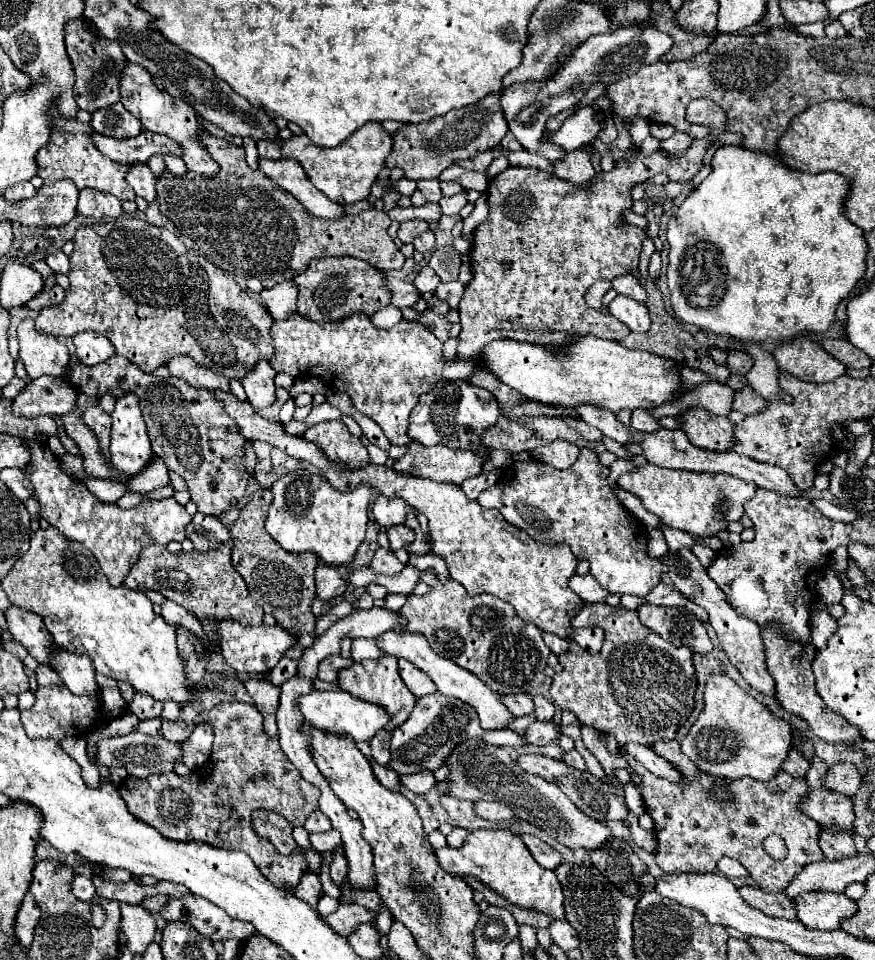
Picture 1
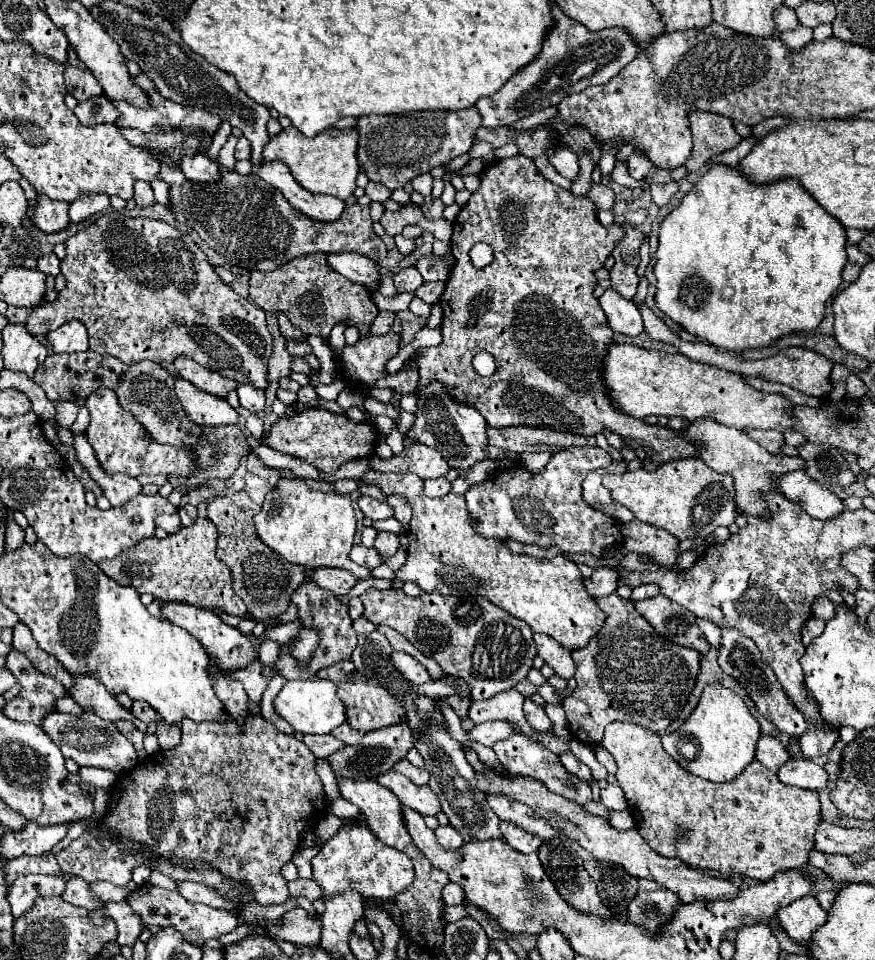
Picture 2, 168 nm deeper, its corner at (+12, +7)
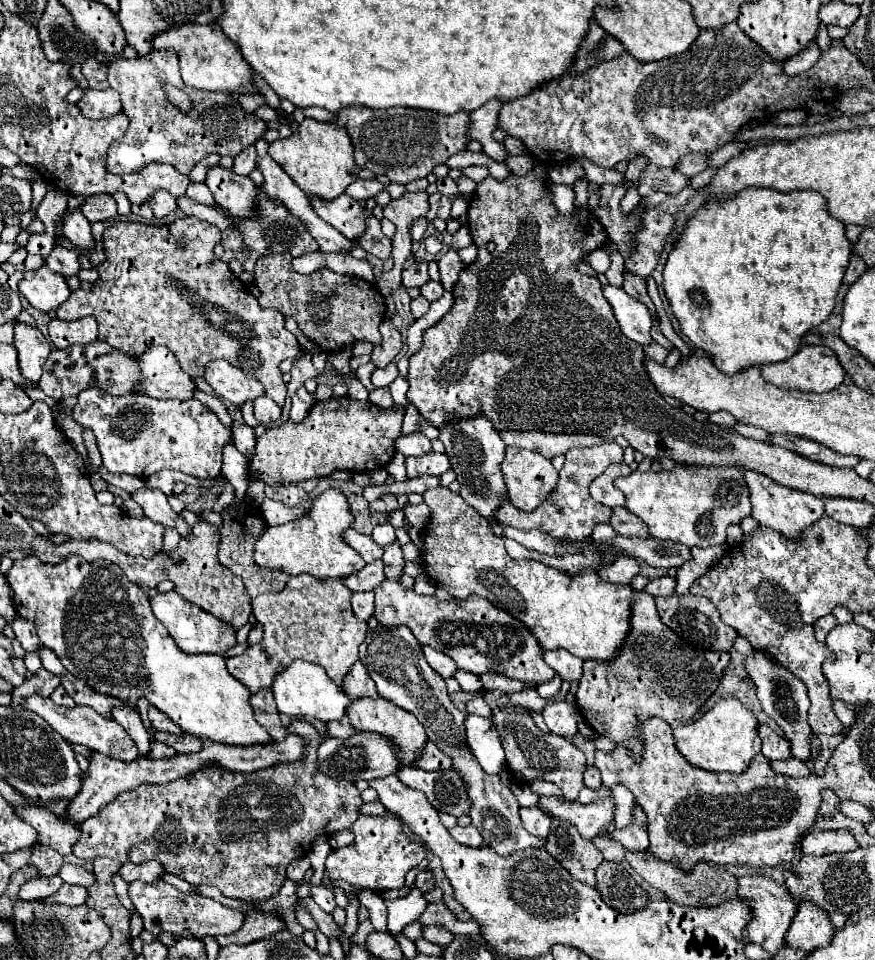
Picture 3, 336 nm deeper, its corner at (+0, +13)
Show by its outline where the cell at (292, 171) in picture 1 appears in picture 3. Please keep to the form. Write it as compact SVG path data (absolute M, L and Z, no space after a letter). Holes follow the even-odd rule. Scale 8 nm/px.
M347 193L339 195L339 199L333 199L331 203L323 203L323 199L311 199L311 197L307 199L313 203L313 211L323 221L333 225L339 233L343 233L347 239L355 241L363 233L365 229L363 207Z

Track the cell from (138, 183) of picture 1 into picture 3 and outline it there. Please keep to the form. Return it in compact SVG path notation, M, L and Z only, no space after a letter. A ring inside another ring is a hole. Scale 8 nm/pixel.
M155 191L155 195L151 199L147 199L147 205L151 207L151 211L157 219L163 219L165 215L173 213L175 207L177 207L175 197L167 195L167 191Z

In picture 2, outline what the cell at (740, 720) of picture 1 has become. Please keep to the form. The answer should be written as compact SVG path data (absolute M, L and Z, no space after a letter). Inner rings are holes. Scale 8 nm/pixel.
M715 683L707 685L699 705L691 713L691 717L673 733L663 735L663 749L689 773L703 777L707 781L723 783L731 781L743 765L755 759L755 741L759 739L759 723L749 713L743 699L731 689Z

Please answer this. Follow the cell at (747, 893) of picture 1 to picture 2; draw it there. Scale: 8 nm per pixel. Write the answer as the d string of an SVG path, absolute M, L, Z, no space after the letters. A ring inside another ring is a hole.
M487 767L483 775L477 773L477 785L483 789L483 793L509 795L509 797L515 797L515 799L531 805L535 811L539 811L541 817L547 817L547 821L551 821L551 825L555 825L555 829L563 829L563 833L567 833L567 837L575 839L597 861L617 863L629 875L633 875L637 879L651 879L651 881L659 883L663 889L667 889L671 893L677 893L681 903L731 899L731 897L735 897L739 893L739 887L733 885L729 879L715 877L715 875L709 875L709 873L701 873L701 871L689 867L687 863L683 863L679 859L667 859L667 857L655 853L651 847L647 847L647 843L637 833L637 829L617 831L617 829L613 829L609 825L607 819L595 817L595 815L583 811L579 805L571 805L569 801L563 801L563 797L553 795L541 781L535 781L535 779L529 779L529 777L509 777L509 779L503 779L503 777L495 775Z

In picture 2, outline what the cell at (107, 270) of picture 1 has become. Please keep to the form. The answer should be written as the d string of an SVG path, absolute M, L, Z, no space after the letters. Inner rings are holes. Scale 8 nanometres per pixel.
M109 211L91 227L73 235L65 245L67 257L61 261L61 273L67 277L67 287L55 303L41 303L31 311L27 319L31 335L45 335L71 319L79 319L87 327L89 349L95 353L113 355L123 363L149 359L159 365L173 363L179 355L185 355L233 381L253 383L255 389L267 387L267 361L273 341L265 313L219 279L205 253L189 235L165 221L131 219Z

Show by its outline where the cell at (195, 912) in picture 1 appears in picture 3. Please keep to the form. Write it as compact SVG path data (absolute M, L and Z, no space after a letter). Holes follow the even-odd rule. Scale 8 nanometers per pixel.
M155 881L155 883L131 883L129 885L129 895L133 891L133 903L137 913L143 919L143 925L151 933L159 931L169 931L173 935L195 935L199 939L203 937L215 937L215 935L231 935L239 931L243 925L245 913L229 909L213 899L207 899L203 895L195 893L183 893L177 887L165 883L165 881Z

